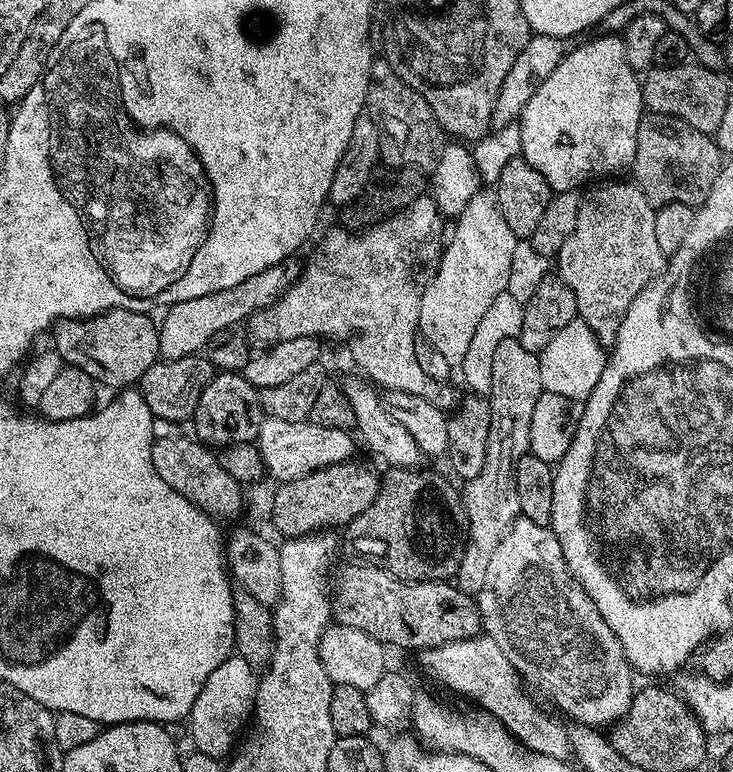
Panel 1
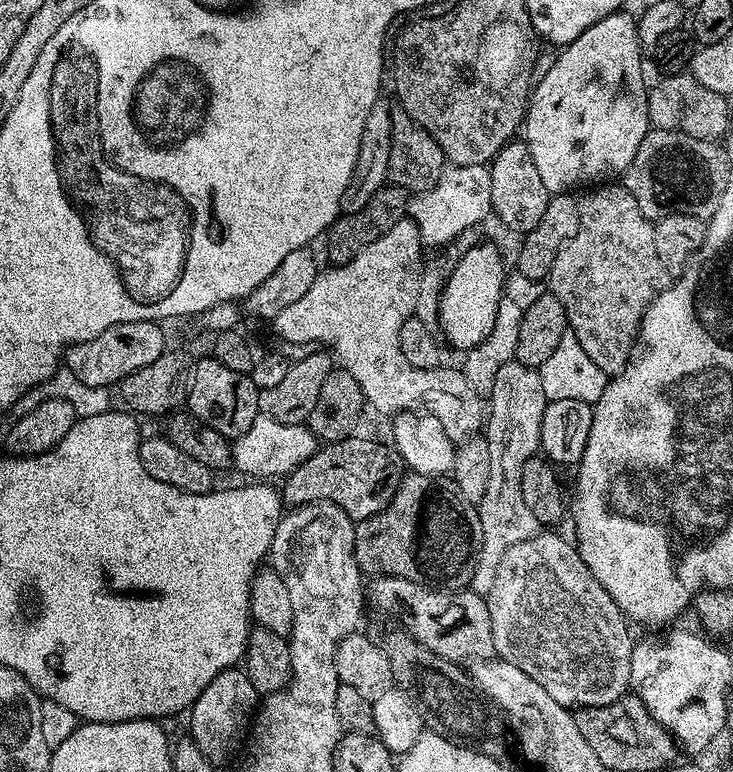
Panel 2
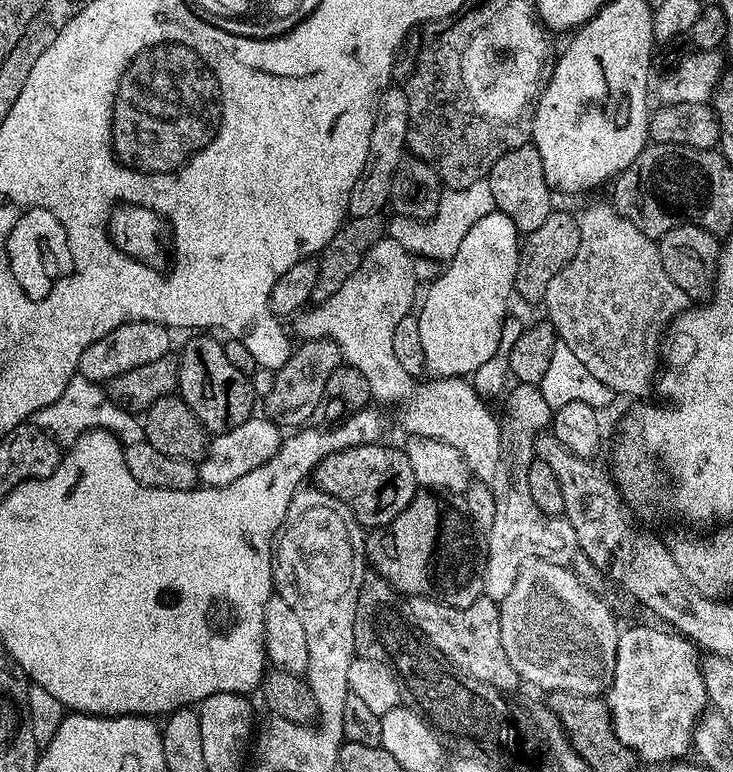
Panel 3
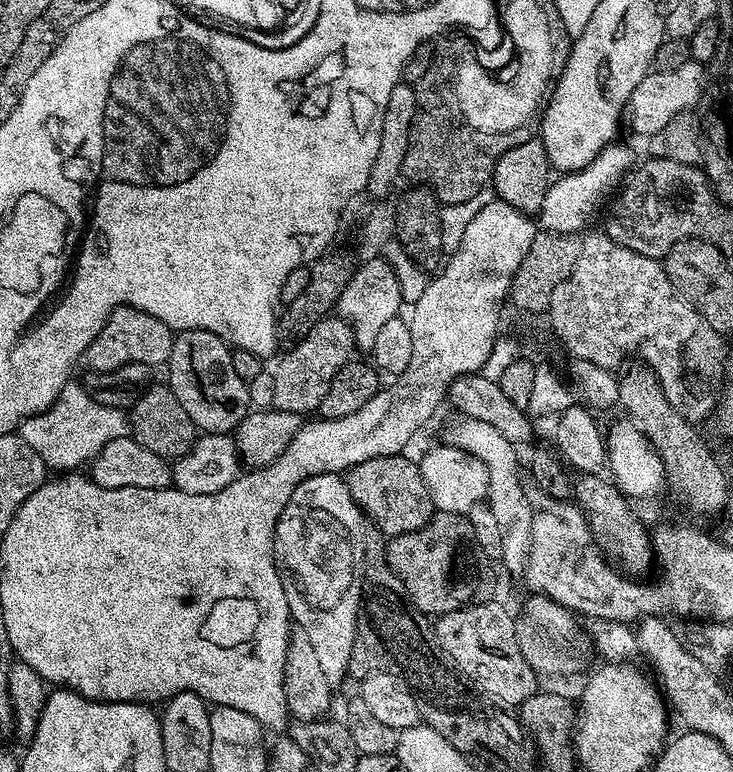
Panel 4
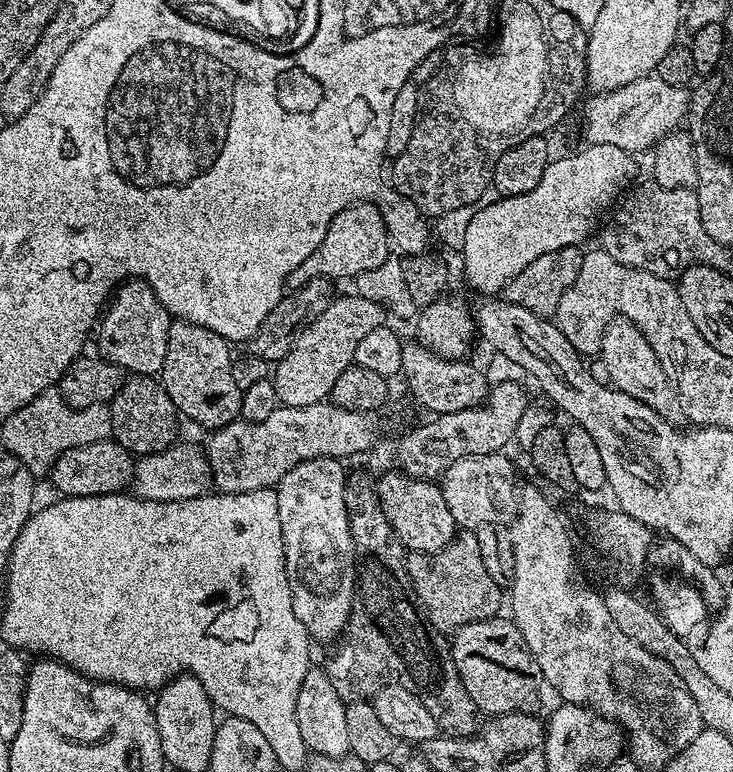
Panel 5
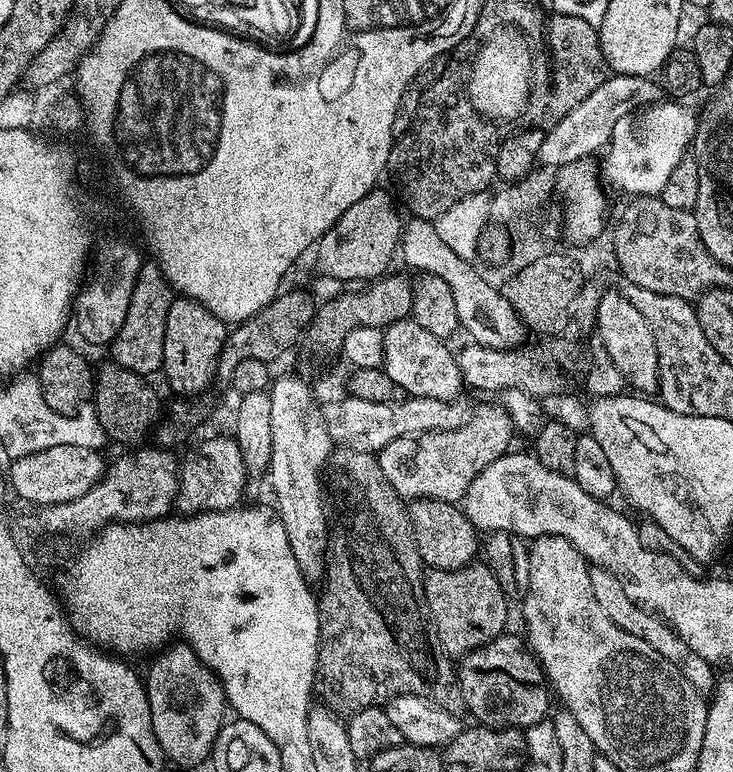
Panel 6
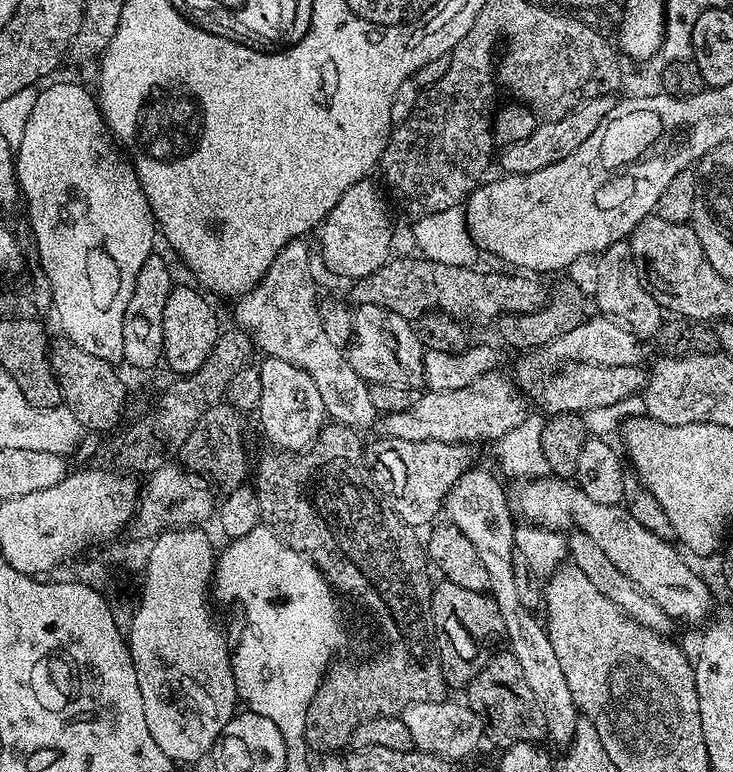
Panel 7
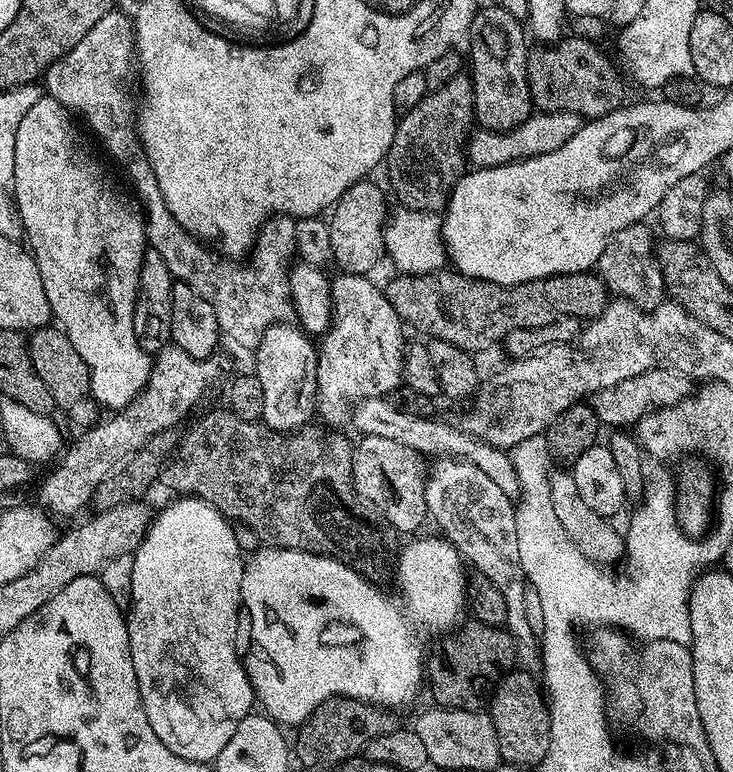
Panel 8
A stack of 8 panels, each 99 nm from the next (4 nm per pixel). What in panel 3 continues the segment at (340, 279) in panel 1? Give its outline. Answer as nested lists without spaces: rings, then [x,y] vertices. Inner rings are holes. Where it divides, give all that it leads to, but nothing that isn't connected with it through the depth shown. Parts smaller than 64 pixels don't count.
[[[381,238],[368,251],[366,258],[362,258],[362,266],[358,266],[358,270],[354,270],[354,274],[350,274],[350,278],[346,278],[346,282],[342,286],[342,290],[338,290],[338,294],[319,301],[315,306],[312,306],[316,308],[309,307],[295,317],[296,332],[300,335],[301,341],[333,340],[340,348],[343,363],[349,368],[358,370],[358,374],[362,374],[362,378],[366,378],[366,382],[370,386],[372,400],[377,405],[404,404],[404,413],[401,414],[400,420],[404,423],[408,434],[434,438],[438,442],[446,442],[446,446],[454,446],[454,450],[458,450],[458,454],[464,456],[469,473],[479,483],[491,485],[500,461],[501,421],[498,416],[488,410],[483,402],[485,399],[478,395],[476,389],[467,379],[459,376],[445,376],[443,378],[428,378],[425,384],[416,384],[420,383],[417,377],[402,370],[398,358],[394,355],[394,329],[397,328],[398,322],[402,322],[402,318],[410,315],[418,300],[418,292],[416,296],[416,268],[412,265],[412,260],[414,261],[413,253],[409,252],[399,240]]]

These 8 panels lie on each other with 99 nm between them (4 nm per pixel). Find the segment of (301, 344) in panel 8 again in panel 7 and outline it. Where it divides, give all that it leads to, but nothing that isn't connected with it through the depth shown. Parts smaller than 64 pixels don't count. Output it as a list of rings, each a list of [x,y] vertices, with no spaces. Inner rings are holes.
[[[268,358],[259,365],[260,377],[262,378],[262,398],[258,409],[260,424],[264,427],[264,432],[268,435],[269,445],[280,450],[303,450],[313,443],[316,435],[324,429],[326,423],[326,413],[322,406],[322,394],[318,394],[318,386],[314,386],[314,378],[306,370],[294,366],[285,360]]]

